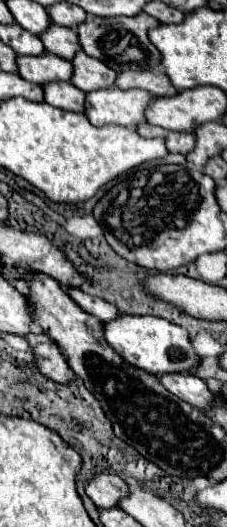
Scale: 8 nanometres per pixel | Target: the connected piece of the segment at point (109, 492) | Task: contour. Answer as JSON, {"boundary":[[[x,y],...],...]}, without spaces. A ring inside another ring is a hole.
{"boundary":[[[101,472],[93,474],[85,482],[85,492],[97,508],[103,508],[103,506],[117,506],[119,498],[123,498],[123,494],[129,492],[129,486],[117,474]]]}

